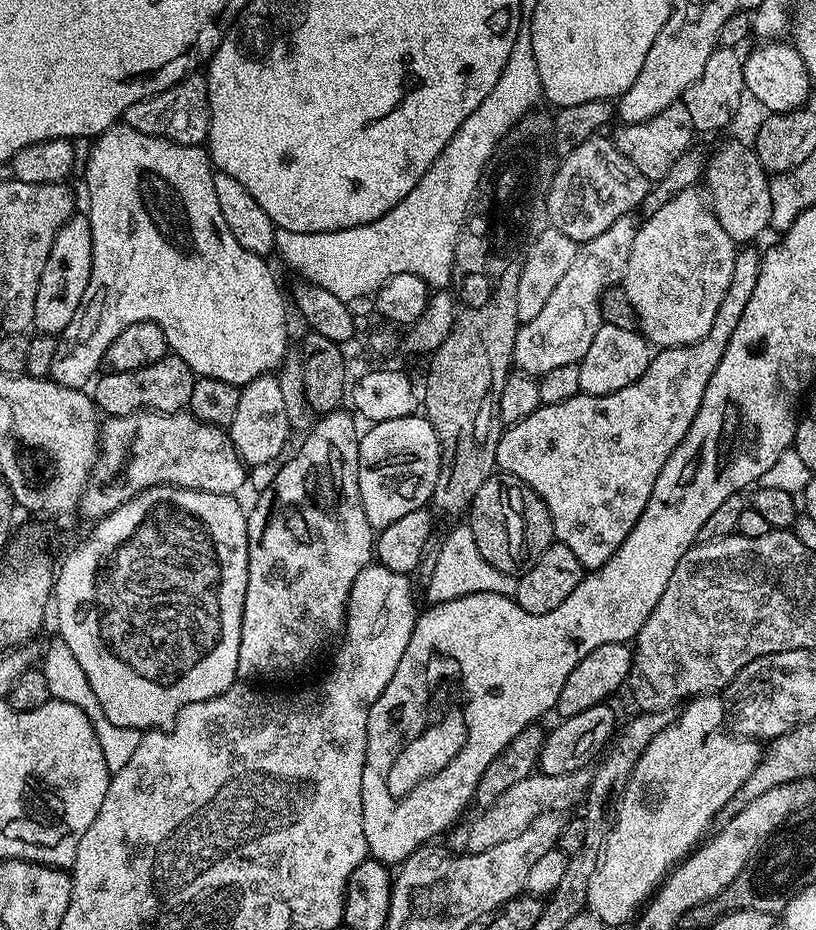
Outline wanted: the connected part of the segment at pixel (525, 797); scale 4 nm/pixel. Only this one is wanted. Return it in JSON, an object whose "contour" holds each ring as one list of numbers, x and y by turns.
{"contour":[[577,768,575,772,563,776,533,774,522,778,522,782,514,782,514,786,510,786,489,808,479,813,481,816,473,822,472,829,468,832,467,851,481,852,498,842,514,838,514,834,526,830,526,826,530,826,530,822,534,822,534,818,538,818,546,809,555,809,560,806,556,804,564,804,575,796,583,797,590,781,592,772,588,768]]}

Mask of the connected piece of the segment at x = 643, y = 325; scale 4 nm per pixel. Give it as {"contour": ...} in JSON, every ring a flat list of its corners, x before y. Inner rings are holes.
{"contour":[[687,188,682,194,674,194,658,214,647,217,637,227,634,246,630,246,630,262,626,262,622,285,636,315,639,331,657,349,681,348,706,338,734,274,738,246,730,234,722,230,722,222,718,222,705,197,698,193,696,188]]}

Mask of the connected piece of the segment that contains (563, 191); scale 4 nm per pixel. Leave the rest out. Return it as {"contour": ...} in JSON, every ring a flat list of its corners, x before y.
{"contour":[[594,134,586,138,586,142,574,146,574,150,563,153,562,159,557,163,548,191,549,225,562,230,562,234,575,240,577,245,585,244,590,238,598,238,598,234,610,230,610,226,614,226,618,218,633,215,639,209,642,198,646,198,649,187,650,182,644,177,642,170,638,170,638,166,634,166,634,162,630,162,630,158,622,154,622,150,618,150,615,139,608,137,607,140,604,134]]}

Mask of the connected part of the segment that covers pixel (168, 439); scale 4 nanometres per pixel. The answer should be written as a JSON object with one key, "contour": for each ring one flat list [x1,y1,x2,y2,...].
{"contour":[[151,410,109,417,101,425,101,449,91,482,80,499,79,515,89,520,108,516,144,489,158,484,204,492,233,495,248,477,231,435,219,425,208,424,190,412,165,413]]}

